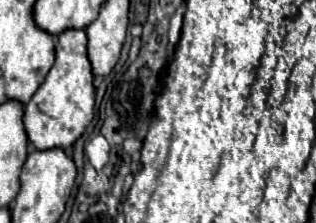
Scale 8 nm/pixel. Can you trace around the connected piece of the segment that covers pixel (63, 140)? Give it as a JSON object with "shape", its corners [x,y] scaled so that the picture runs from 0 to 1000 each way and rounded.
{"shape":[[[206,135],[174,188],[174,278],[142,368],[79,466],[73,556],[92,637],[111,664],[225,664],[294,538],[294,466],[301,395],[275,260],[275,161],[263,135]]]}

